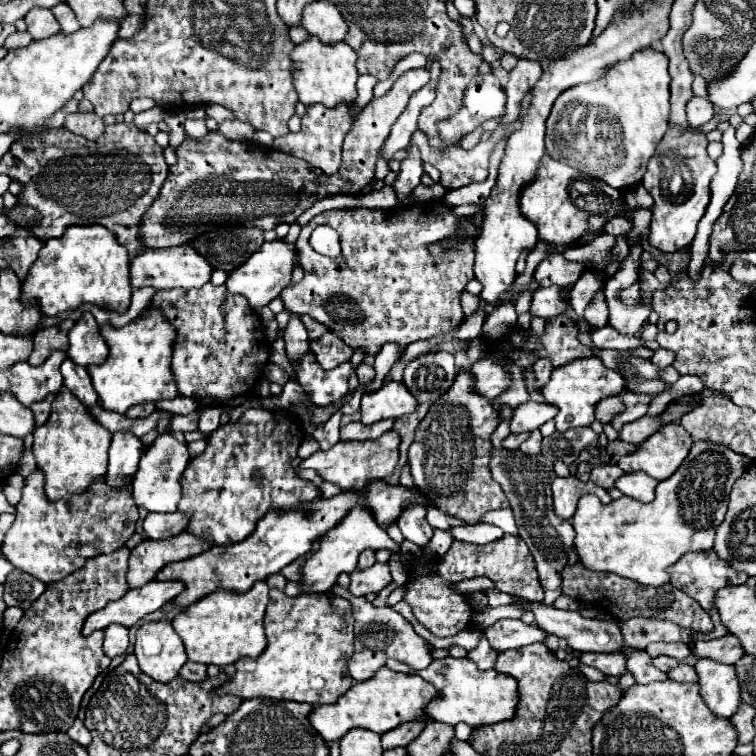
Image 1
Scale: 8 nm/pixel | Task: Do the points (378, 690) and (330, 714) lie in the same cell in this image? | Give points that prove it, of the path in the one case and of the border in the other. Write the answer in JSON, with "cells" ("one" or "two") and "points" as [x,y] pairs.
{"cells":"one","points":[[342,713]]}

